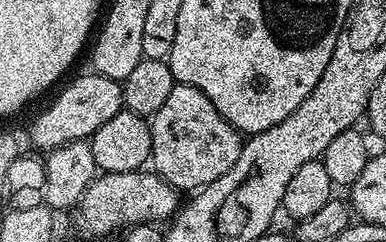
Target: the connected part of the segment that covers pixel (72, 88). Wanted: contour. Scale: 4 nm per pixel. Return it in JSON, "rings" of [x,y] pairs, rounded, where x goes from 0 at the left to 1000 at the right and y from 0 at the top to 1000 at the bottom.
{"rings":[[[225,298],[210,322],[197,322],[93,492],[83,504],[83,587],[96,603],[91,616],[104,628],[135,620],[142,603],[158,603],[174,587],[202,587],[210,579],[236,574],[238,550],[254,529],[264,529],[264,512],[275,512],[275,496],[306,479],[306,463],[321,450],[321,364],[303,326],[277,322],[246,298]]]}

